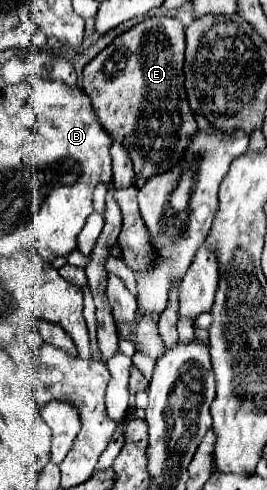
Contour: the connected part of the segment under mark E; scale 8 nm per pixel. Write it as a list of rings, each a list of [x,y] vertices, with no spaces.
[[[156,16],[148,18],[124,34],[116,36],[90,64],[84,68],[82,90],[92,100],[94,114],[98,116],[104,130],[118,142],[122,142],[134,162],[134,172],[138,176],[150,178],[154,174],[166,172],[176,164],[182,152],[188,148],[190,134],[198,128],[190,104],[186,102],[184,88],[184,26],[176,18]]]

